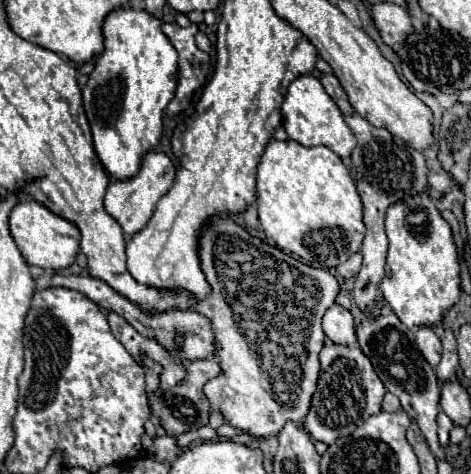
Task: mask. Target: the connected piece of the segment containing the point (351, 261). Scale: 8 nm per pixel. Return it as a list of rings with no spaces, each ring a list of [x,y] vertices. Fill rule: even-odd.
[[[353,253],[345,263],[341,263],[337,267],[337,273],[341,277],[345,277],[345,279],[351,279],[351,277],[355,277],[359,273],[359,265],[361,265],[361,253]]]

